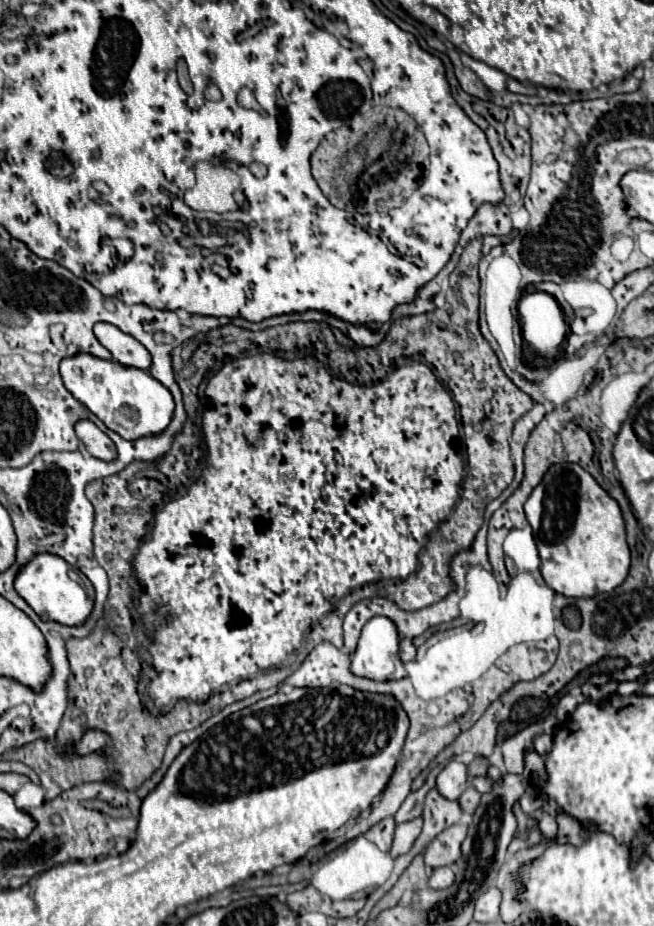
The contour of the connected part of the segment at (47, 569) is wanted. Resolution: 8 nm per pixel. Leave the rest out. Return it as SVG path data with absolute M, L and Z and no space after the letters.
M50 553L36 555L24 569L20 569L14 587L40 619L50 619L60 625L68 627L82 625L90 617L90 611L94 609L92 583L78 569L70 567L64 559Z

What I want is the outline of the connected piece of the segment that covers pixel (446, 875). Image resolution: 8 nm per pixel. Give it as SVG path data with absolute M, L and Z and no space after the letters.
M440 867L440 869L434 869L432 871L432 877L428 881L428 885L432 889L446 889L450 887L450 883L454 883L454 873L450 867Z

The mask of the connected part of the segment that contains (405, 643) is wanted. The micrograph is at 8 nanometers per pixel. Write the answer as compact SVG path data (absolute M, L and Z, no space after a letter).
M402 639L402 643L400 643L400 659L402 659L402 663L414 661L414 657L416 657L416 647L414 647L412 639Z

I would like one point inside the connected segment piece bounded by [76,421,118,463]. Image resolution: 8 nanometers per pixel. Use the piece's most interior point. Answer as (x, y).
(97, 443)

